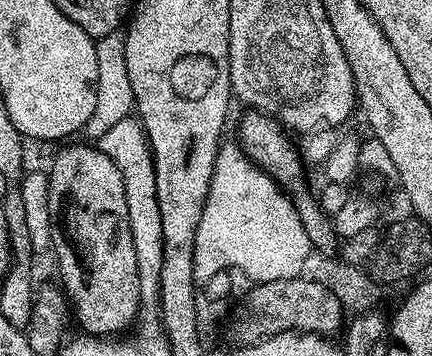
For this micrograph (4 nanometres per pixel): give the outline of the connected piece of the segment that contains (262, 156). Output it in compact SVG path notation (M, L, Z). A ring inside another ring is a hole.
M254 110L244 111L243 121L239 124L238 143L241 145L247 157L255 161L255 165L275 179L276 184L290 195L295 204L297 214L301 218L301 226L305 226L305 234L309 234L311 246L314 251L324 252L334 257L337 252L337 235L332 228L329 213L320 206L316 193L307 189L307 176L303 173L303 160L295 149L295 144L290 140L288 129L273 116L266 112Z

